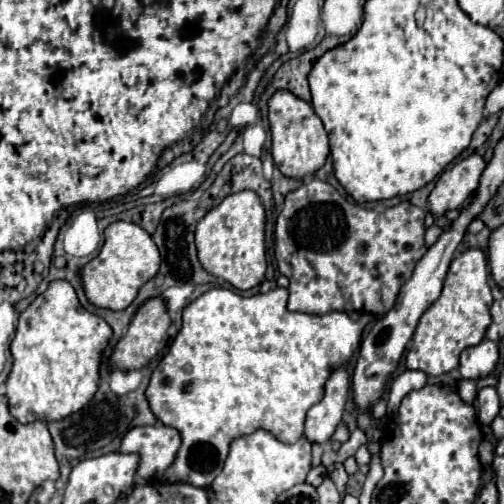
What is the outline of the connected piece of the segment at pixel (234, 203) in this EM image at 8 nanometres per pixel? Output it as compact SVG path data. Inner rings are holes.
M254 191L228 195L218 207L212 207L196 225L196 249L202 267L240 291L260 285L266 273L264 221L264 207Z

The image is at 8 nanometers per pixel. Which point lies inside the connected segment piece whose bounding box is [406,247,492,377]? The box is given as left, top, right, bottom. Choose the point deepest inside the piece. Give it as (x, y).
(460, 317)

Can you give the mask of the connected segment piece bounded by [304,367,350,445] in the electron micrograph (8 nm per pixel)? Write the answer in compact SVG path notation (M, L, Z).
M338 367L332 371L332 375L326 381L326 391L320 403L312 405L306 415L306 429L304 435L308 441L316 441L320 445L328 443L330 435L342 421L344 405L348 399L348 369Z

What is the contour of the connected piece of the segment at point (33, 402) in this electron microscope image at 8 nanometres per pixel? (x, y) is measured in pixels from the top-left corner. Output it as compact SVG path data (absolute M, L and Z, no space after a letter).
M52 281L18 319L16 337L10 345L14 363L6 379L10 413L20 423L32 423L56 421L80 411L98 389L98 367L110 337L110 325L80 305L68 281Z

